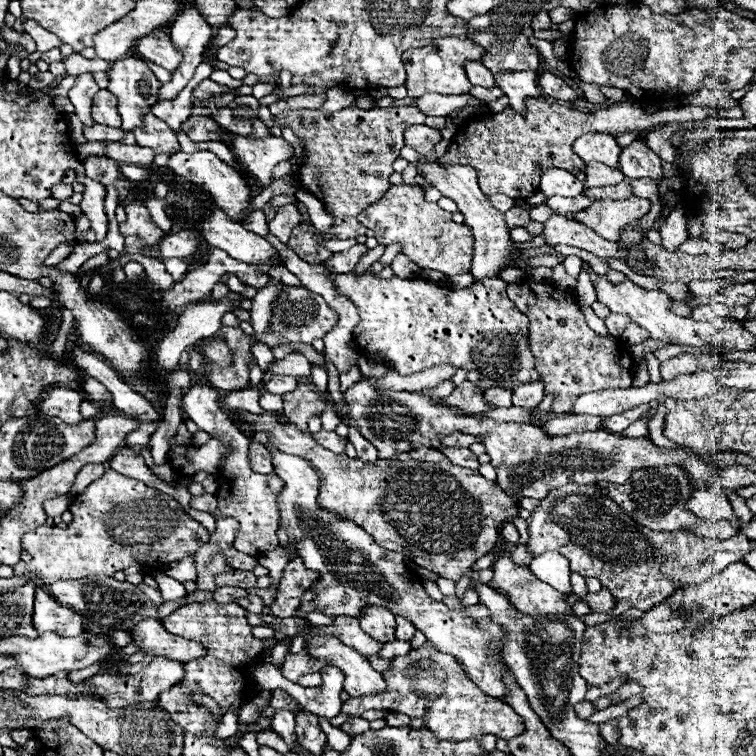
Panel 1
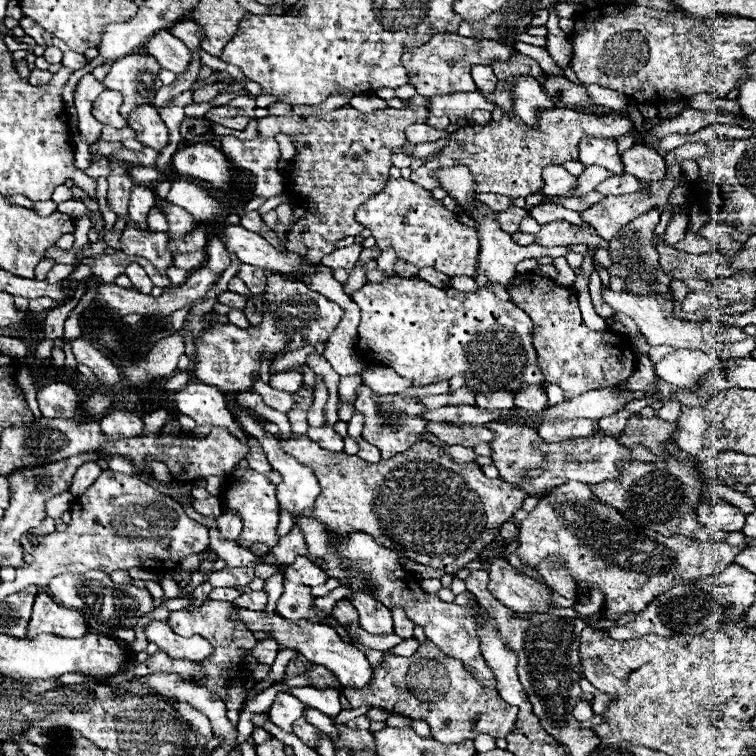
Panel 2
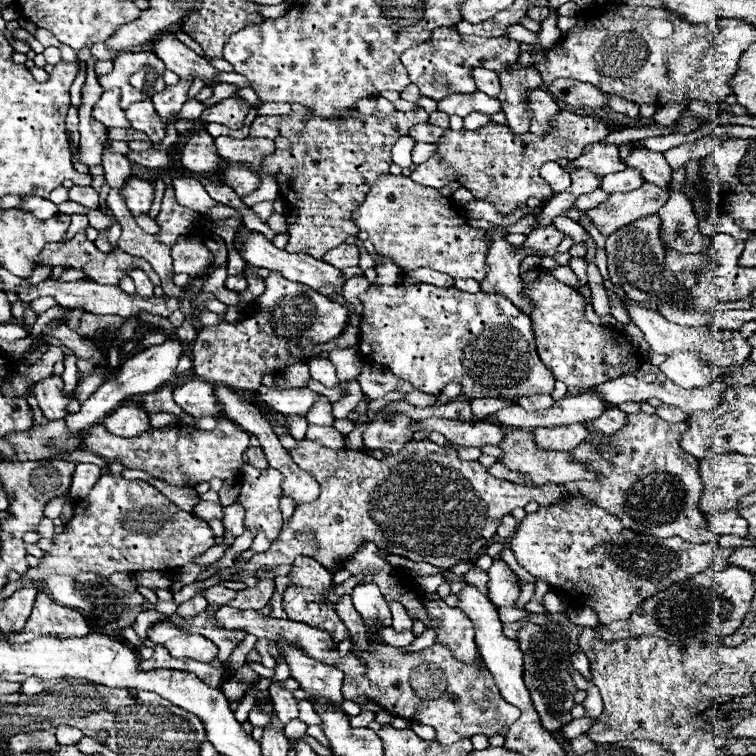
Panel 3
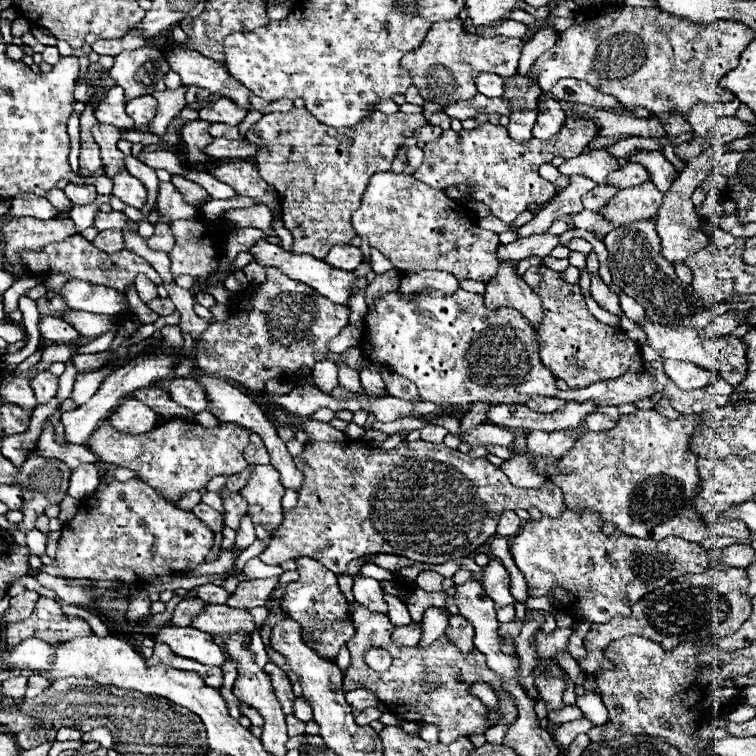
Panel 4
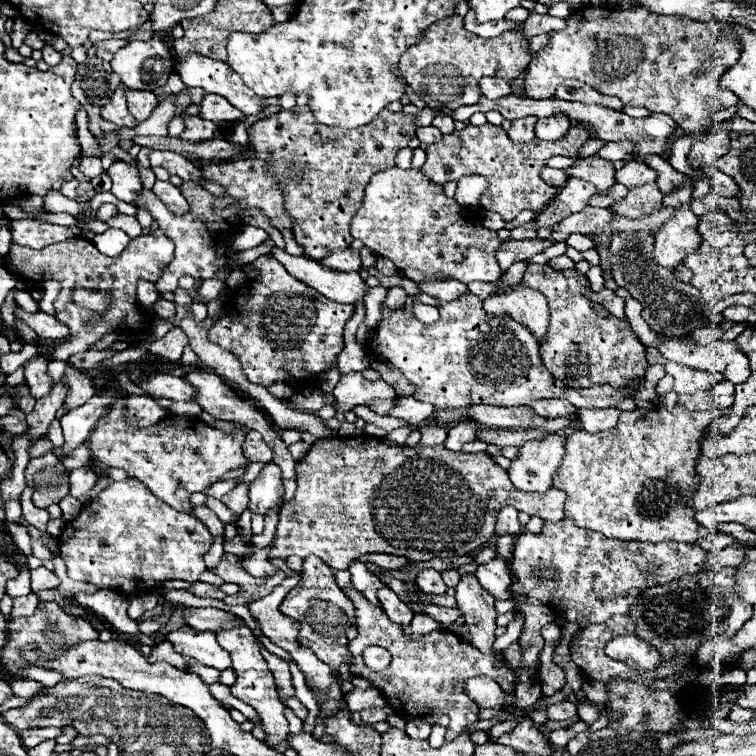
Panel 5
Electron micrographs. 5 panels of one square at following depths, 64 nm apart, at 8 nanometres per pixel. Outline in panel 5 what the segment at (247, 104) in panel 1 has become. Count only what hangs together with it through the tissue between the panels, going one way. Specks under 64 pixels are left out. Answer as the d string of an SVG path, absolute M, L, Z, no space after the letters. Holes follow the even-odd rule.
M206 94L200 104L200 118L212 122L236 122L244 116L244 112L236 110L226 98L216 94Z

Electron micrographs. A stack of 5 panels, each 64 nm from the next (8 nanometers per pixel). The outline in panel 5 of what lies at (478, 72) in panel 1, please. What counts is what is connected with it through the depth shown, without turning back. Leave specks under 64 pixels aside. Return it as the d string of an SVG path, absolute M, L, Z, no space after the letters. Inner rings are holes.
M484 76L480 80L480 88L486 98L500 98L500 96L506 96L512 92L512 88L506 80L498 80L494 76Z

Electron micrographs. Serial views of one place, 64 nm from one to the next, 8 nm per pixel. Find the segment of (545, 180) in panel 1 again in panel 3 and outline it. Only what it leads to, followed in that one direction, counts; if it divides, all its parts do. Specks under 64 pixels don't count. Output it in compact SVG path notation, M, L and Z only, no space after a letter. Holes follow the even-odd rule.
M546 162L546 164L540 168L540 176L550 184L550 188L552 188L554 194L568 190L568 186L570 186L570 182L572 182L570 174L568 174L562 166L558 166L556 162Z

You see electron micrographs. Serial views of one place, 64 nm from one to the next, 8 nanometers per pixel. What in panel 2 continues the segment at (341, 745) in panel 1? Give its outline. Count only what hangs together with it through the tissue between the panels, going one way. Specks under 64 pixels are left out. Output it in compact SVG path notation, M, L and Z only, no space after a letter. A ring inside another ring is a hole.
M304 708L304 716L306 716L314 726L318 726L332 742L338 740L338 730L336 730L336 726L330 722L330 718L328 718L326 714L322 714L322 712L318 712L318 710L312 710L312 708Z

